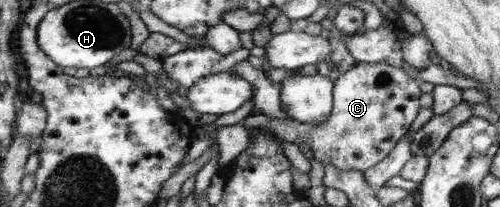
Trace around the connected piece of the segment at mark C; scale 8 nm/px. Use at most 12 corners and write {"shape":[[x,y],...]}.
{"shape":[[357,62],[334,81],[326,122],[257,113],[247,130],[307,144],[317,161],[365,172],[421,107],[419,83]]}

